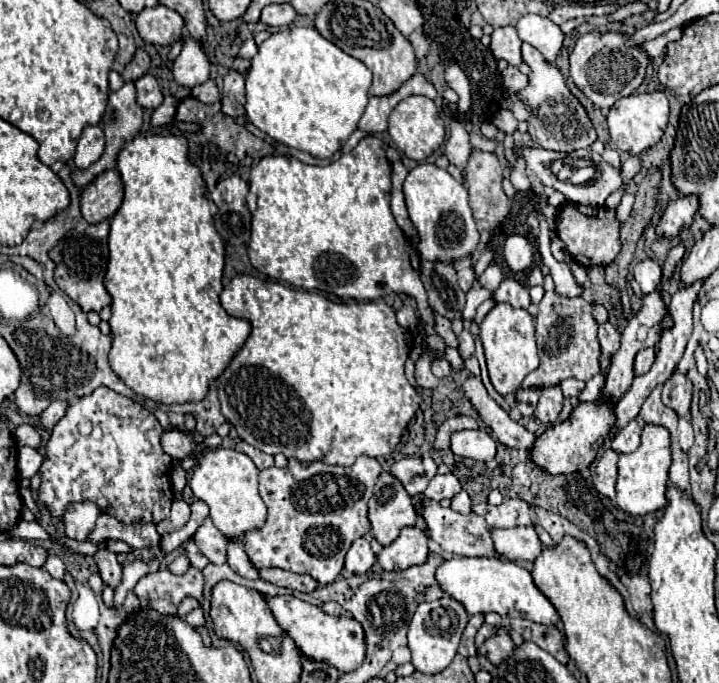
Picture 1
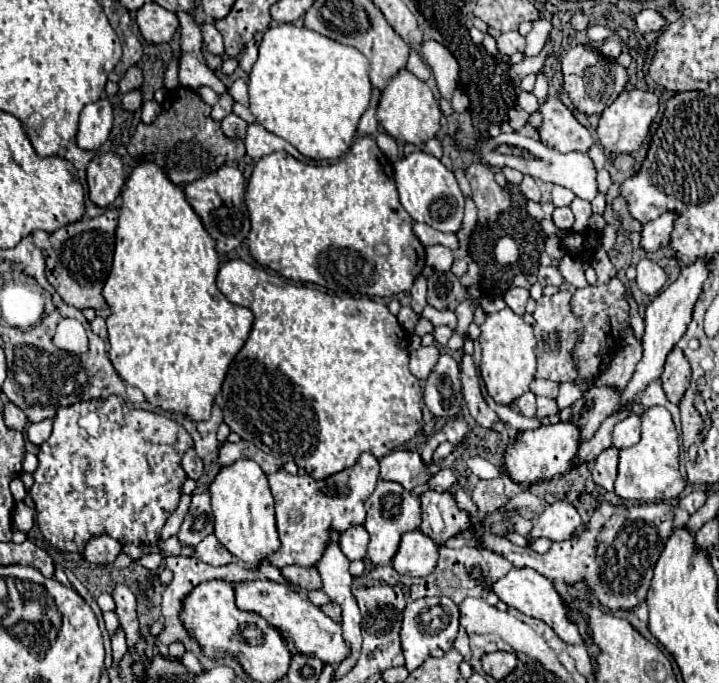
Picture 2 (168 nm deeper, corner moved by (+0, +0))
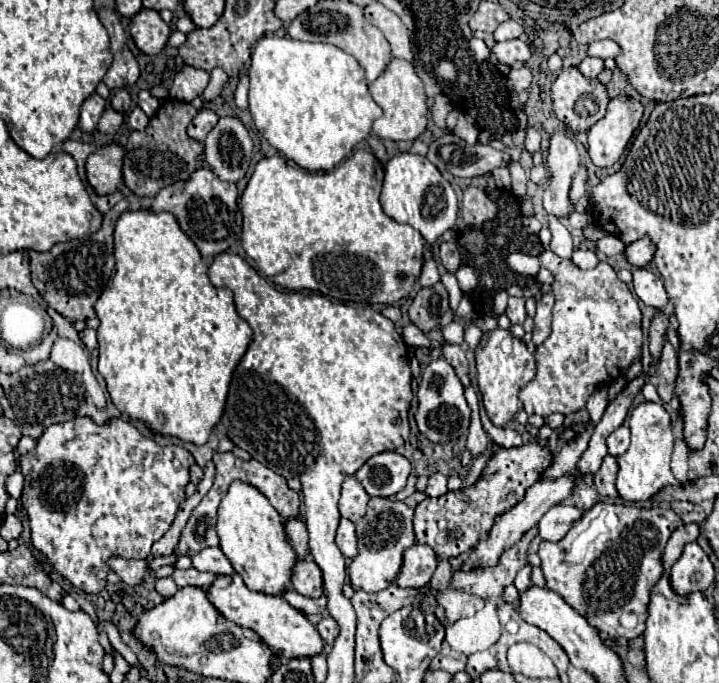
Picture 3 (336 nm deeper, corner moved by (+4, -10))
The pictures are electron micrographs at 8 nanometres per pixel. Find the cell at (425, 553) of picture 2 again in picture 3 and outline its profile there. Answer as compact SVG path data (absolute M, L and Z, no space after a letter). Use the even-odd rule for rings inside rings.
M415 543L403 553L403 565L397 575L399 587L425 587L437 567L437 555L429 545Z

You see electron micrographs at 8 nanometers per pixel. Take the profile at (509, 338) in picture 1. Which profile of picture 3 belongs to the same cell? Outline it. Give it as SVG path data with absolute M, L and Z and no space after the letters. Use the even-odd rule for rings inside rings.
M497 327L495 331L483 333L475 349L475 359L477 359L477 383L483 395L487 415L497 427L503 427L515 417L519 409L523 409L519 393L529 381L535 379L535 357L533 353L527 351L527 345L521 339L513 337L507 329Z

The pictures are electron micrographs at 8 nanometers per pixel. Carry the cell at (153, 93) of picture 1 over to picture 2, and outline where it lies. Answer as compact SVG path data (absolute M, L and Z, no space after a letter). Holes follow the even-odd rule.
M139 91L125 93L123 99L121 99L121 107L123 107L125 111L135 111L139 105L141 105L141 93L139 93Z

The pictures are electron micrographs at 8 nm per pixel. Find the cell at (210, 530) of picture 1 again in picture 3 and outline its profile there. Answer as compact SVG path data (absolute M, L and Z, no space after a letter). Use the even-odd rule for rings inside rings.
M207 547L207 549L199 551L191 561L197 571L207 571L213 575L233 575L233 567L231 567L229 559L225 559L225 555L219 547Z

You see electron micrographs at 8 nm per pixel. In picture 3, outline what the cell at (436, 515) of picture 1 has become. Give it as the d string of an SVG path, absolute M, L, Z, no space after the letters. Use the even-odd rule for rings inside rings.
M595 503L561 541L540 544L541 571L547 589L561 595L599 631L631 641L645 629L649 589L663 573L665 543L679 525L681 519L669 507ZM623 613L633 615L637 623L623 627Z

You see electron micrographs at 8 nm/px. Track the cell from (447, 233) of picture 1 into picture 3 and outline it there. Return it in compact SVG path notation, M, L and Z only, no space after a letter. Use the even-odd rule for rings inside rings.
M399 153L385 165L381 207L391 219L397 223L407 223L423 235L425 261L431 259L431 245L457 221L457 195L451 183L427 157L413 153Z

